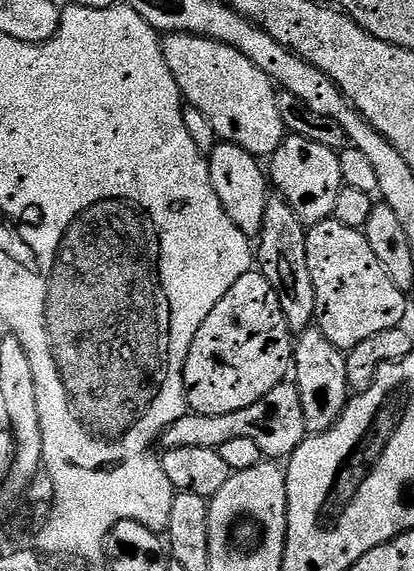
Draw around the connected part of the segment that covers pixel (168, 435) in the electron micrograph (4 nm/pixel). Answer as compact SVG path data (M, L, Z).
M294 383L273 387L269 395L257 399L253 407L241 407L241 411L229 411L229 415L201 415L188 412L177 423L164 429L161 434L164 450L177 447L209 447L219 449L232 439L253 439L261 447L264 458L290 458L300 443L308 437L305 427L305 411L301 411L301 395Z

